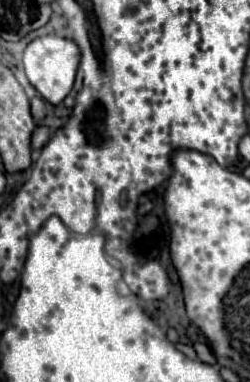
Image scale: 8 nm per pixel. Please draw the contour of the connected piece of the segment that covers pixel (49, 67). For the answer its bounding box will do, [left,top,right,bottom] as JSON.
[23,35,81,105]

